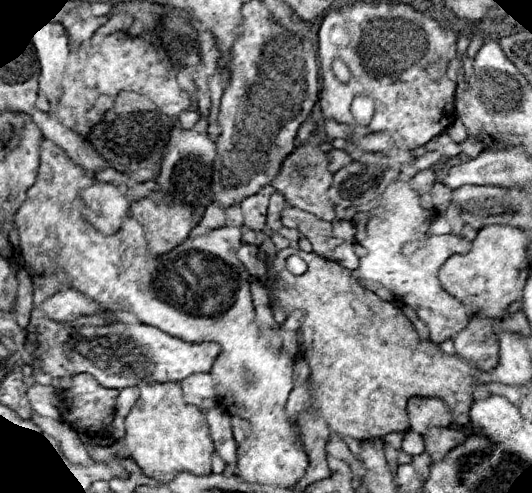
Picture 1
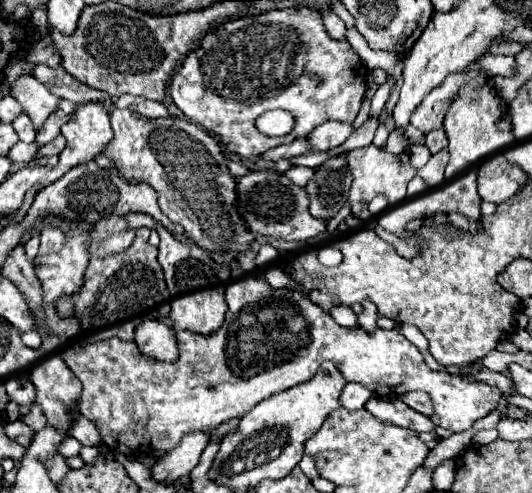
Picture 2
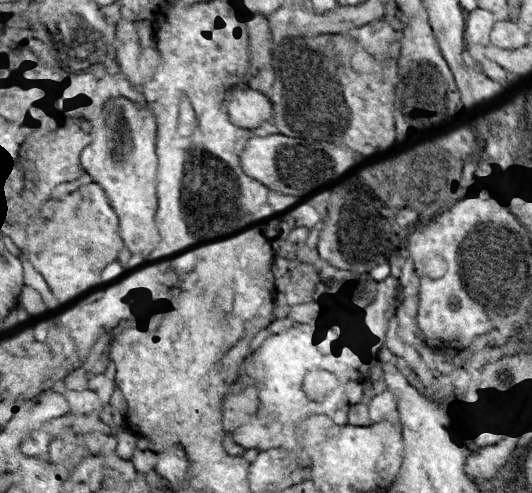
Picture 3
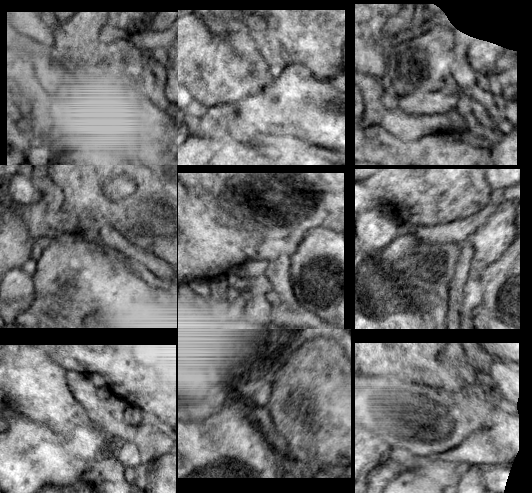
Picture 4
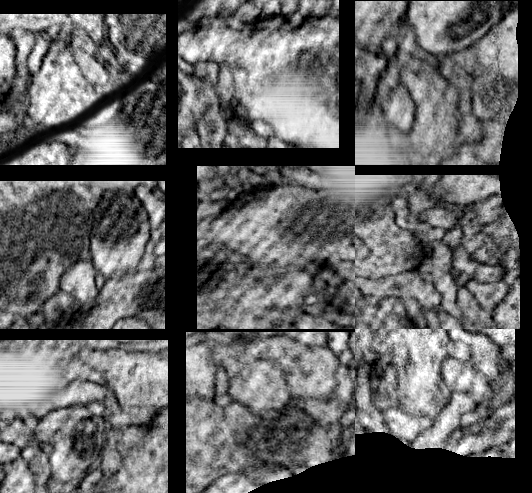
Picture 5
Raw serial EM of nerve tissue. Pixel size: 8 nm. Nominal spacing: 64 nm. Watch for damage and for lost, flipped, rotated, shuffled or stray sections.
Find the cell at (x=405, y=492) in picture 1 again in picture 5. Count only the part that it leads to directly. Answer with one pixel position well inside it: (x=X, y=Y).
(x=482, y=248)

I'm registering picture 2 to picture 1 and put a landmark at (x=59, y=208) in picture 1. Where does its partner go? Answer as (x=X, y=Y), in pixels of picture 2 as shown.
(x=117, y=388)

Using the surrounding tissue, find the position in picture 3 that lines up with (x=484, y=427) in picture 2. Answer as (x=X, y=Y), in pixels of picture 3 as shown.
(x=50, y=333)

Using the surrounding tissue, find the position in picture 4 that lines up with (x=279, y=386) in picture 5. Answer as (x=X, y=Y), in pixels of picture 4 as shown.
(x=222, y=57)

